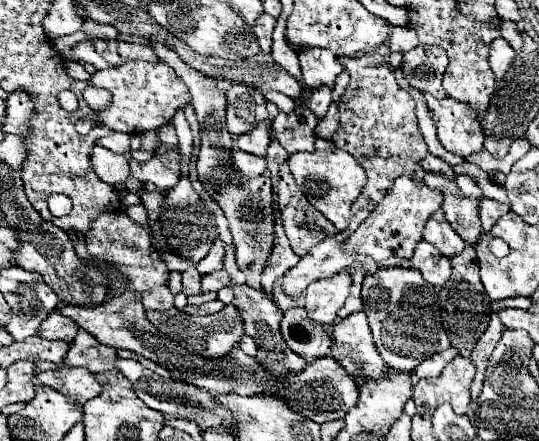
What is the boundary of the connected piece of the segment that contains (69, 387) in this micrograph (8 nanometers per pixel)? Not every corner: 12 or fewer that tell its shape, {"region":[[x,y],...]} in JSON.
{"region":[[61,367],[37,375],[39,385],[69,393],[77,405],[101,385],[87,369]]}

